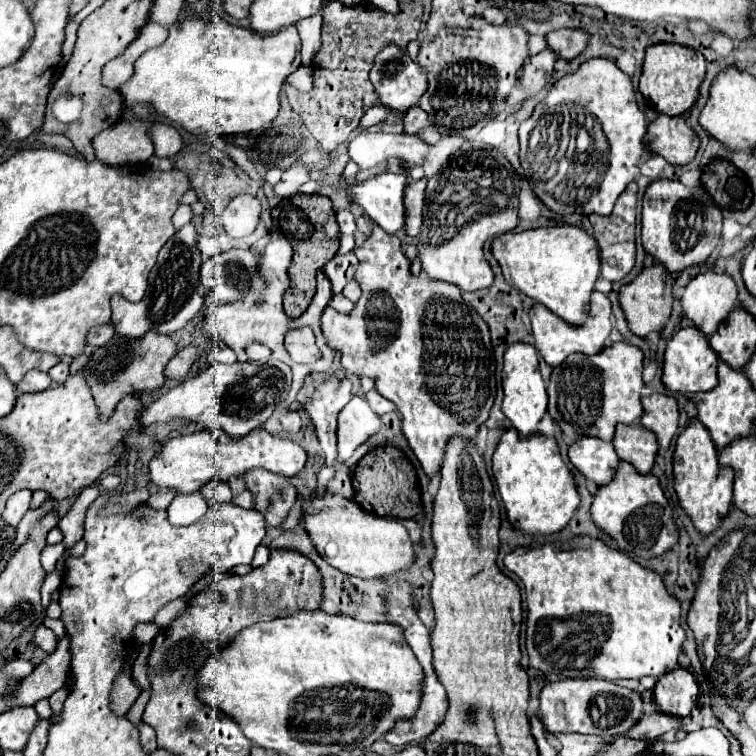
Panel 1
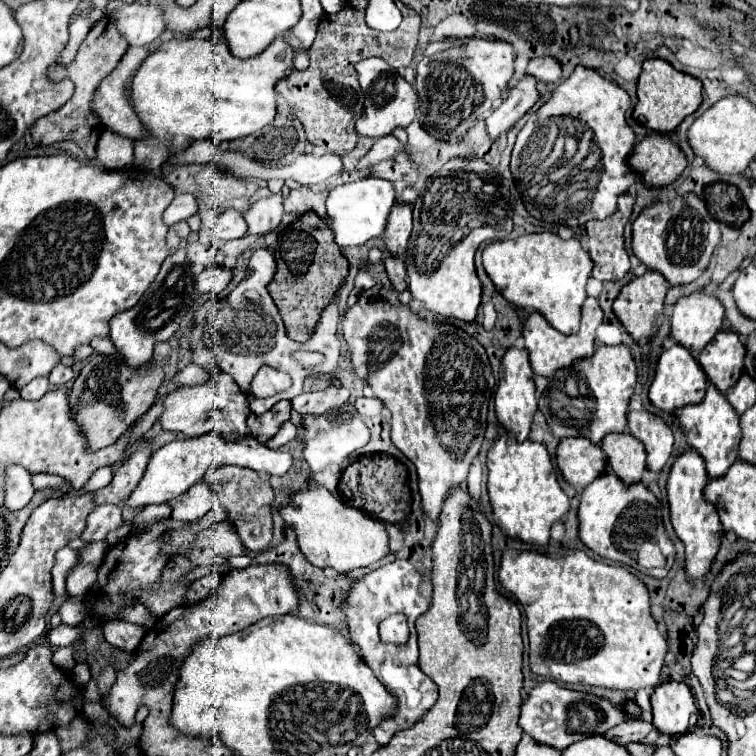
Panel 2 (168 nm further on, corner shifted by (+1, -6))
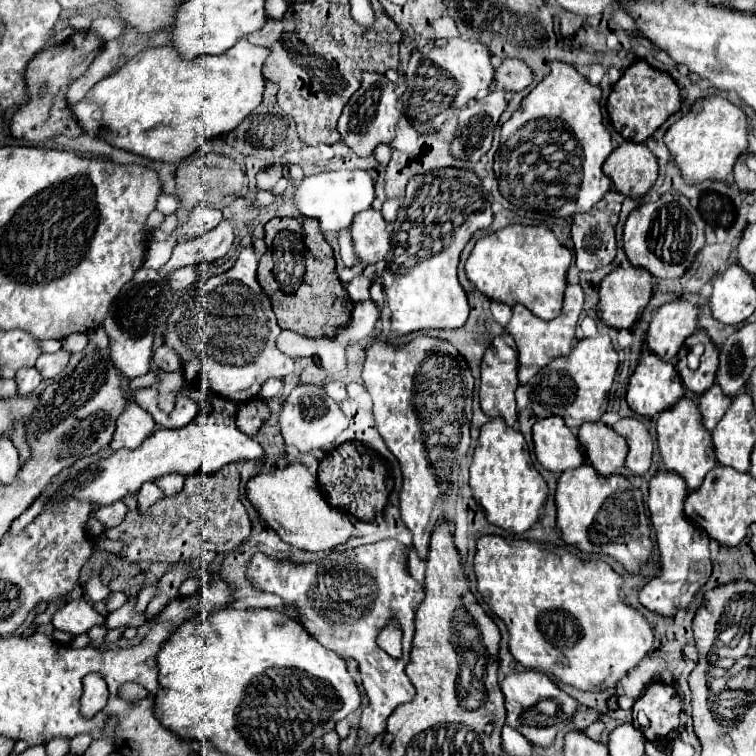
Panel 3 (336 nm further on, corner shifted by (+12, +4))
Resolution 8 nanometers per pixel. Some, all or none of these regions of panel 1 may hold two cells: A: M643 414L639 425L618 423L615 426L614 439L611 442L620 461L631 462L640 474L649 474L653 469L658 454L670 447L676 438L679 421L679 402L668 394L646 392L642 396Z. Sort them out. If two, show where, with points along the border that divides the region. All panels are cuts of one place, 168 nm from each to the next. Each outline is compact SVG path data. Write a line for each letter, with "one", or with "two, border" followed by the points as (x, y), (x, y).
A: two, border (639, 425), (643, 425), (655, 435), (660, 450)

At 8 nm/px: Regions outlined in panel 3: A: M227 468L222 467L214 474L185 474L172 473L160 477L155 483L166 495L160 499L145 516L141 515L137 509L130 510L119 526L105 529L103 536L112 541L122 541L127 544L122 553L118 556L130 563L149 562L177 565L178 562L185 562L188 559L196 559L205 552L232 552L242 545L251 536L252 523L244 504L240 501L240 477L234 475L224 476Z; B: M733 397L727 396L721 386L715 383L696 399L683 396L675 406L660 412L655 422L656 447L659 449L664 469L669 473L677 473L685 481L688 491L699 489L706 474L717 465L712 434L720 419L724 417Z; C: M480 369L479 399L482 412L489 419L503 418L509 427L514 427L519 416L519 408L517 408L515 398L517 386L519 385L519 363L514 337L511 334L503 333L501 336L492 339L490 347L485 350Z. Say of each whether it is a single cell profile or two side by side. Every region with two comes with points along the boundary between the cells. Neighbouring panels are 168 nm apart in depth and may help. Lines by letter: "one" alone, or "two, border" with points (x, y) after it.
A: two, border (185, 477), (183, 487), (179, 492), (173, 496), (166, 497)
B: two, border (696, 398), (702, 423), (710, 431)
C: one

